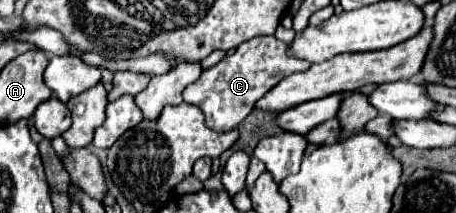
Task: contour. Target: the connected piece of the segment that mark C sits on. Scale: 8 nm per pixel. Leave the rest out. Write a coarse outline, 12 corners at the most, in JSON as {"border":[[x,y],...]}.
{"border":[[272,35],[202,71],[184,101],[236,129],[286,75],[312,63]]}

